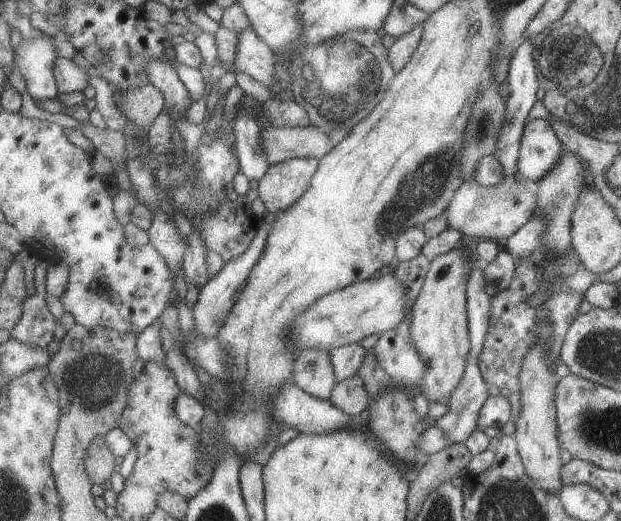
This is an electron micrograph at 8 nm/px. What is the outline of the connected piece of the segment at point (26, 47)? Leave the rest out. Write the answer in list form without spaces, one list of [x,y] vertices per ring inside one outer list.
[[[46,34],[33,42],[23,38],[17,47],[17,64],[36,103],[58,99],[62,93],[55,74],[55,63],[60,57],[56,47],[58,37]]]

